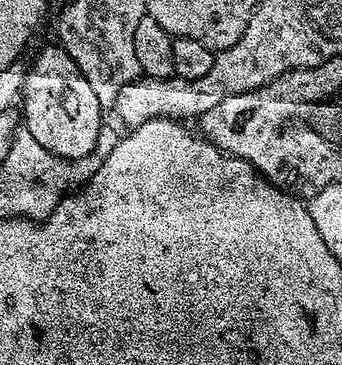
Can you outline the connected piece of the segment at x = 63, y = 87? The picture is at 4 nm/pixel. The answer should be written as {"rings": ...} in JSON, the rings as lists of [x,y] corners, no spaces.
{"rings":[[[61,44],[46,45],[38,53],[38,58],[27,68],[25,85],[20,98],[20,112],[24,118],[24,127],[44,147],[44,151],[52,151],[52,155],[60,155],[64,159],[84,159],[96,147],[98,136],[104,124],[104,110],[100,99],[96,99],[96,91],[88,84],[88,79],[76,67],[74,60],[67,55]]]}

